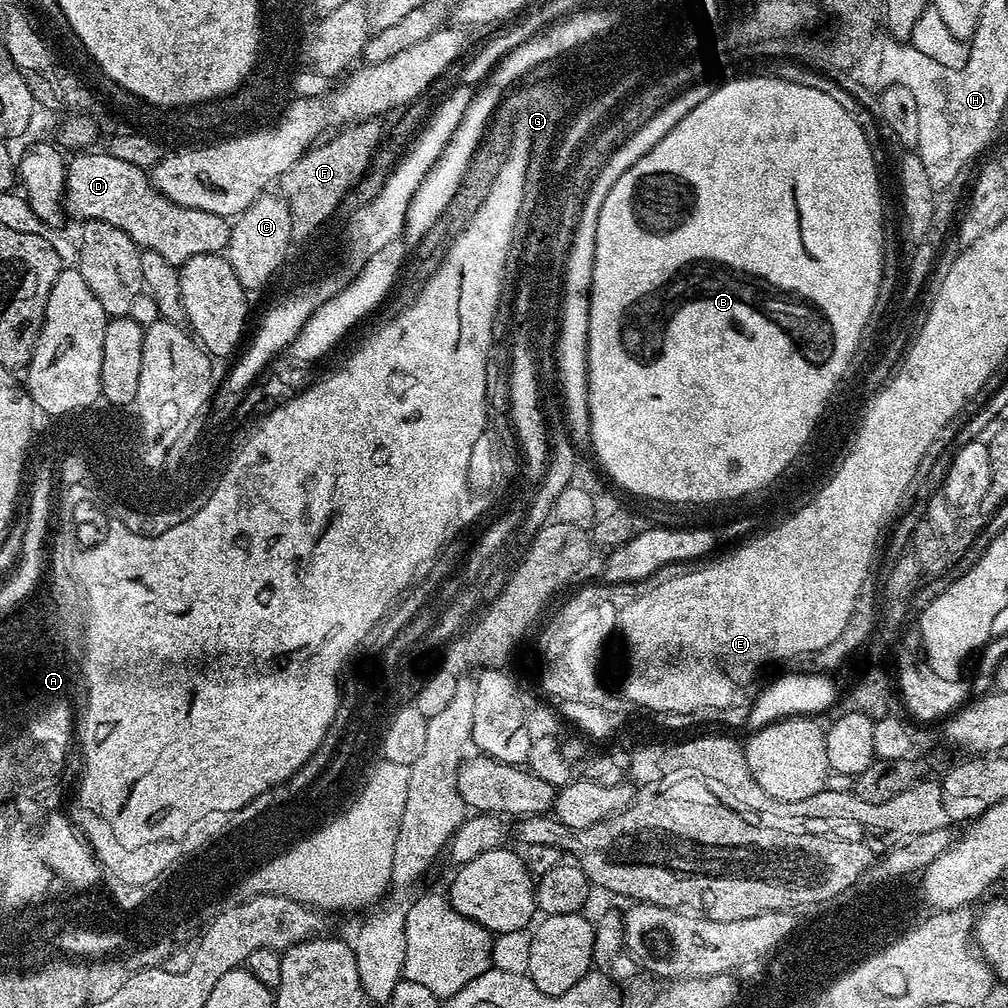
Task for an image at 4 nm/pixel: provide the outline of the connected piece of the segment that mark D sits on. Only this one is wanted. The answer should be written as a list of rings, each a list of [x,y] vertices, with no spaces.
[[[84,150],[67,161],[68,177],[64,183],[64,195],[67,207],[76,216],[81,216],[81,221],[101,220],[110,222],[110,226],[118,226],[118,230],[126,230],[130,238],[141,250],[151,250],[162,254],[171,264],[182,266],[190,258],[198,254],[210,254],[211,252],[223,253],[228,246],[230,238],[230,224],[225,217],[218,214],[210,214],[206,210],[187,208],[181,204],[175,204],[165,198],[157,188],[152,185],[149,173],[143,168],[134,166],[130,162],[122,162],[122,158],[114,158],[107,151],[90,152]]]

